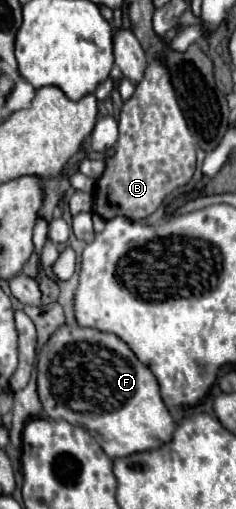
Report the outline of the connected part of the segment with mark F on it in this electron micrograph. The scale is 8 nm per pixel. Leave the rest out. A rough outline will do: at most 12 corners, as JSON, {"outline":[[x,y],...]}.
{"outline":[[62,325],[38,353],[50,419],[112,459],[166,443],[156,377],[112,333]]}

